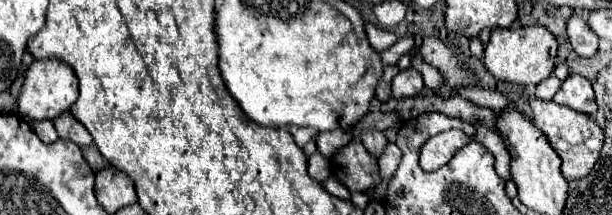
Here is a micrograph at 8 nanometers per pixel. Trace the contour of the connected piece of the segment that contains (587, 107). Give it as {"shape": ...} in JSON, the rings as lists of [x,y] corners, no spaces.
{"shape":[[[570,74],[560,90],[554,94],[554,102],[570,106],[582,114],[592,116],[596,112],[596,100],[594,100],[594,90],[590,80],[578,76],[578,74]]]}

